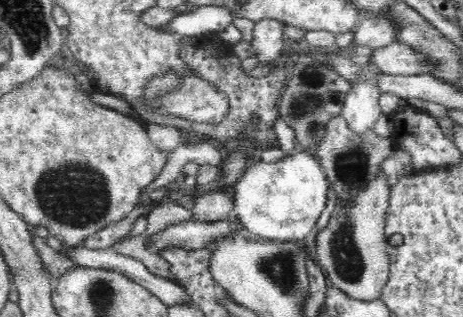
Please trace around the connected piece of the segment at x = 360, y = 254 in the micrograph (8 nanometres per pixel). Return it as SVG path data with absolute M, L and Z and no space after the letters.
M377 172L375 180L367 184L351 204L343 204L332 212L327 226L315 237L313 259L327 280L351 298L361 301L381 299L383 288L388 282L390 262L384 226L389 202L389 186Z

